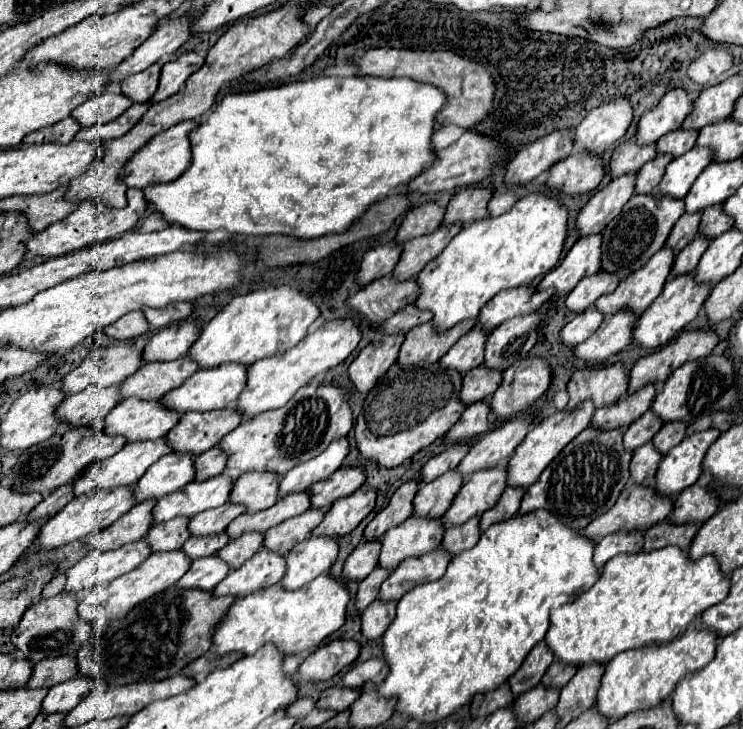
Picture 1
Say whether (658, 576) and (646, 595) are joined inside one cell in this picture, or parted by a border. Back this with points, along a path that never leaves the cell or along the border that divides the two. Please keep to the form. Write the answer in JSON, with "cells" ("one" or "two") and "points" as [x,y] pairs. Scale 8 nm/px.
{"cells":"one","points":[[652,586]]}

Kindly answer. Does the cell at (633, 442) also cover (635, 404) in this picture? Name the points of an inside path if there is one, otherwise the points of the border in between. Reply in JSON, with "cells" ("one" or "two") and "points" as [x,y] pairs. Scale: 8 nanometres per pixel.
{"cells":"two","points":[[625,429],[628,429],[628,426],[634,420],[637,420],[642,414],[651,409]]}

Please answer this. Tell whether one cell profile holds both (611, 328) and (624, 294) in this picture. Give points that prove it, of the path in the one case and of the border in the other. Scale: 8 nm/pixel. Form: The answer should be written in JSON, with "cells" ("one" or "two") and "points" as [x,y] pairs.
{"cells":"two","points":[[605,317],[617,314],[621,309],[623,309],[623,307],[628,307],[629,309],[632,309],[632,312],[635,312],[639,317]]}

